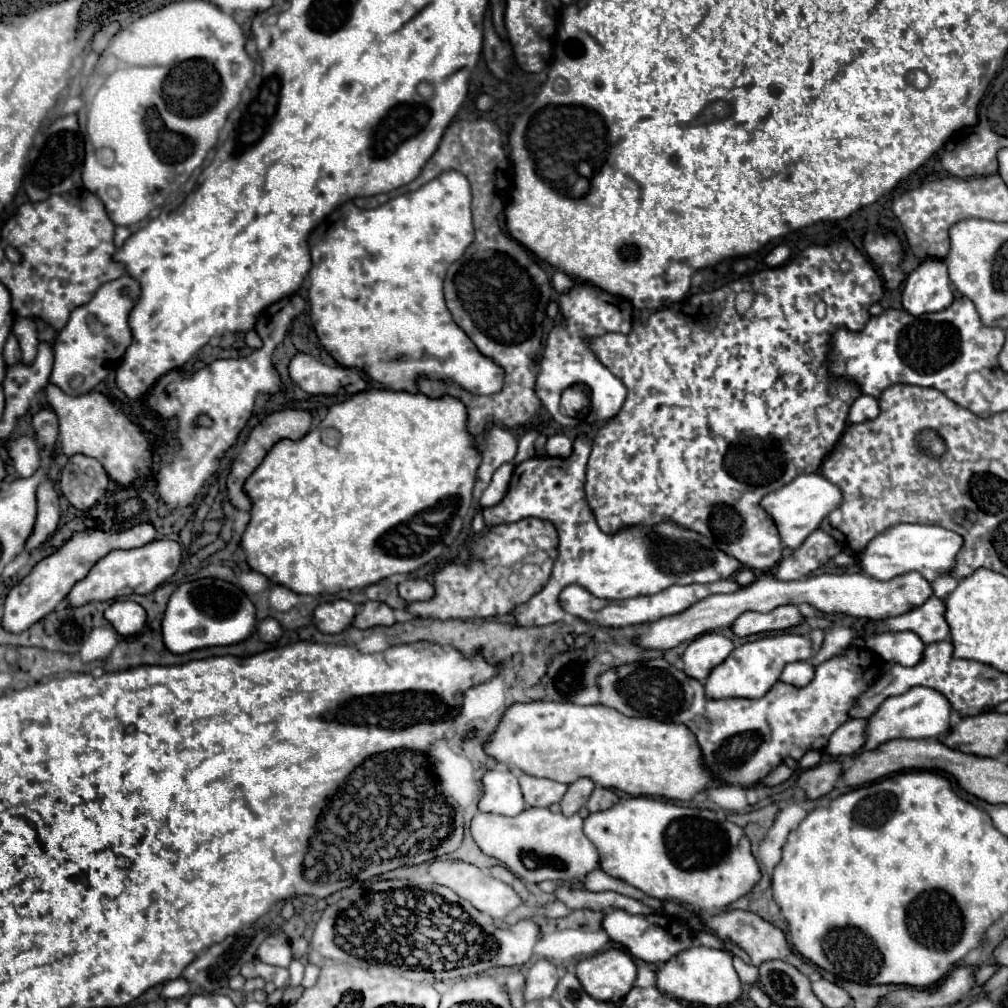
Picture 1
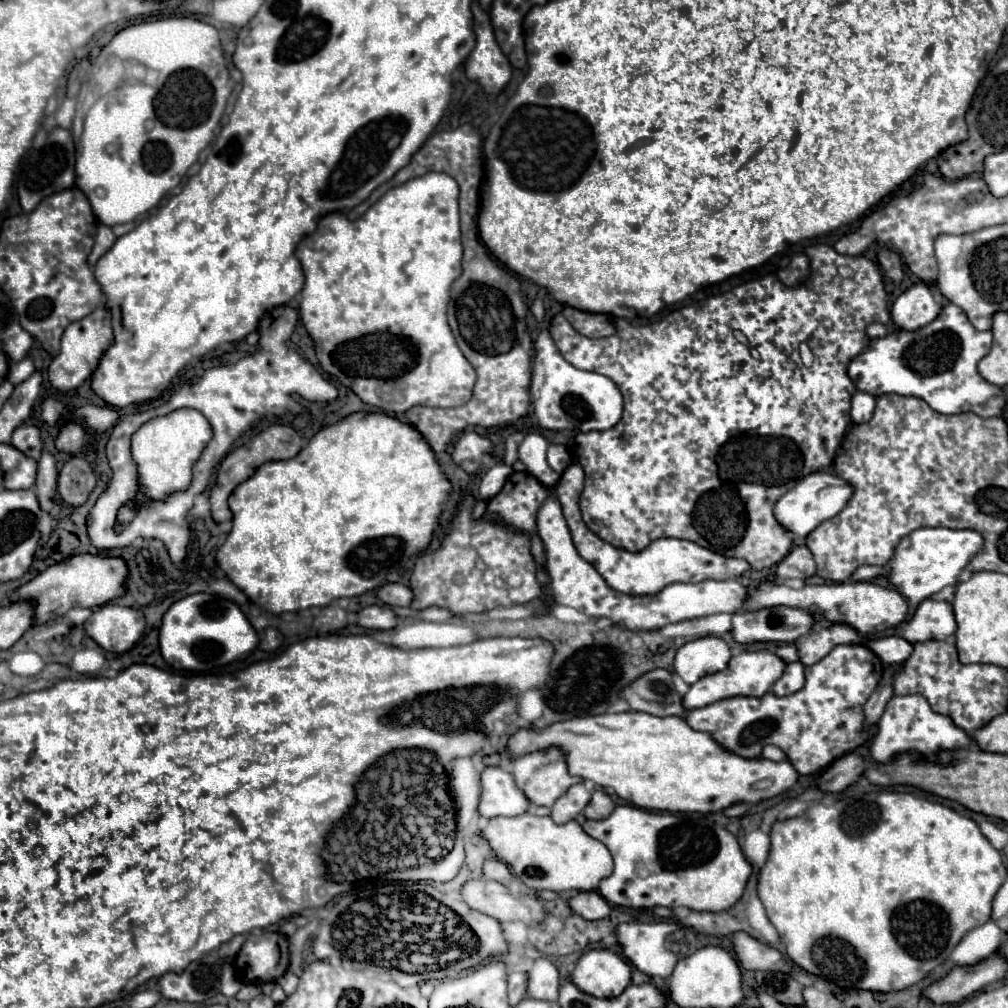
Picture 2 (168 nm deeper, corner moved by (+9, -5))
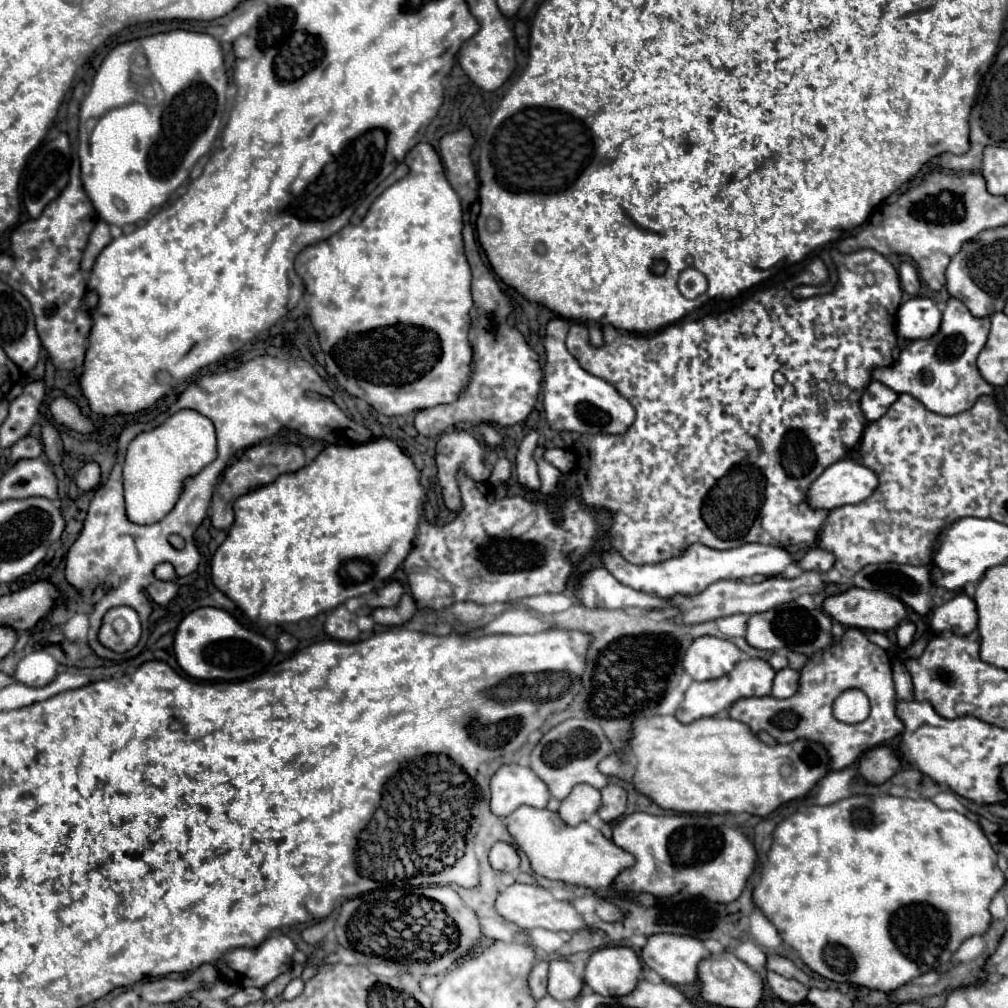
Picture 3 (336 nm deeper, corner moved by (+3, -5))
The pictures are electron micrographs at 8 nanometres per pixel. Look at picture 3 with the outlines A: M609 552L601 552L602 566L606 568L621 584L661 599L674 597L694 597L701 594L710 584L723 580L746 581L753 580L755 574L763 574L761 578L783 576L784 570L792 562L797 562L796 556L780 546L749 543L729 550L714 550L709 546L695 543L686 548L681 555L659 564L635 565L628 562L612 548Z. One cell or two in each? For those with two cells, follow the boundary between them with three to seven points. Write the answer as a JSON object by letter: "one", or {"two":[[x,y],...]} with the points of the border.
{"A":"one"}

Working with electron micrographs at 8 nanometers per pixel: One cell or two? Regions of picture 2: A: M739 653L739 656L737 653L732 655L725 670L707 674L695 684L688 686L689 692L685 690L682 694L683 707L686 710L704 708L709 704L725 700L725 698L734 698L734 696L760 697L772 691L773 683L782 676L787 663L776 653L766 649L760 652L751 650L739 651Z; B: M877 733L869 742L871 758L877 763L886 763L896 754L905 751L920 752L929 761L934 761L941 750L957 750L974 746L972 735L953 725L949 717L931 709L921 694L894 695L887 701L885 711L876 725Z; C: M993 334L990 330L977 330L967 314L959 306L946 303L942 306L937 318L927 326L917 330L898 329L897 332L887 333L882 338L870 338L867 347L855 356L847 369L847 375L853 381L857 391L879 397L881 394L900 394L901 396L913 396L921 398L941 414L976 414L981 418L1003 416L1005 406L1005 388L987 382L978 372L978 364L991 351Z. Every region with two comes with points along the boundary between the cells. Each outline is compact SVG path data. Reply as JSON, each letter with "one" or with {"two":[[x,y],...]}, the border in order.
{"A":"one","B":"one","C":"one"}

